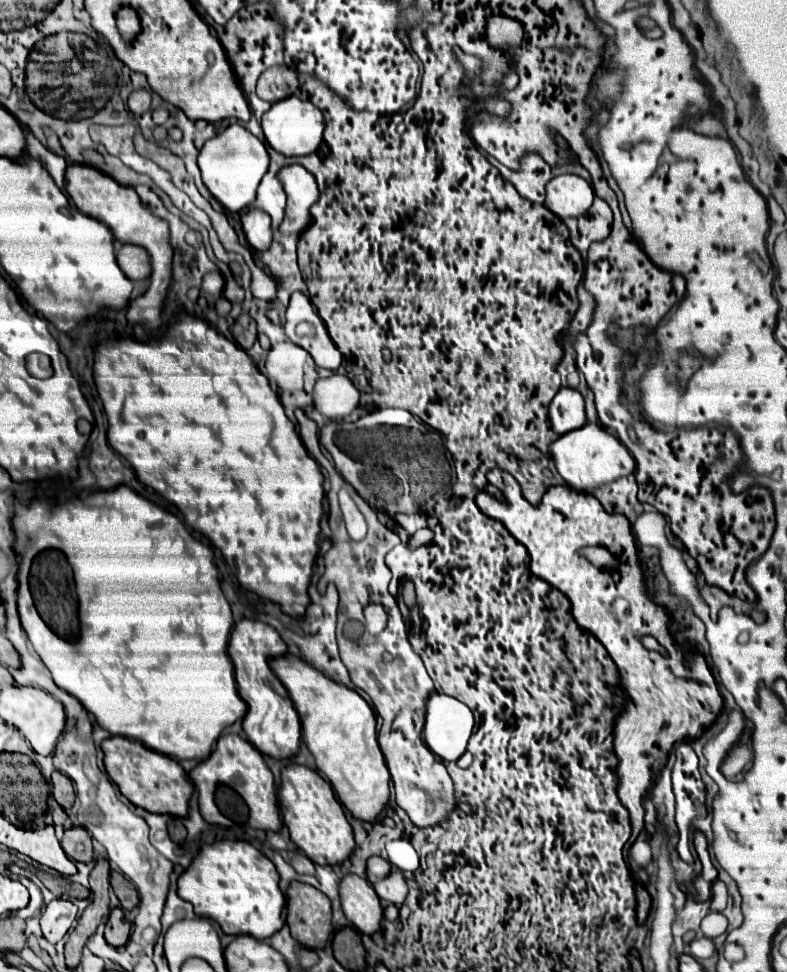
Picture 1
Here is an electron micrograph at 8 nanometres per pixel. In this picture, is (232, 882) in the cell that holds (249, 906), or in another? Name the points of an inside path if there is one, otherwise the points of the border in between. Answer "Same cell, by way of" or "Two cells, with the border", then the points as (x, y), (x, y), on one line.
Same cell, by way of (244, 893)

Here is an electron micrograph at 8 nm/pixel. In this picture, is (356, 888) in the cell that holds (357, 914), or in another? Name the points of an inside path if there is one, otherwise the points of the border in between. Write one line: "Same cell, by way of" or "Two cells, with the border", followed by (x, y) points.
Same cell, by way of (365, 903)

